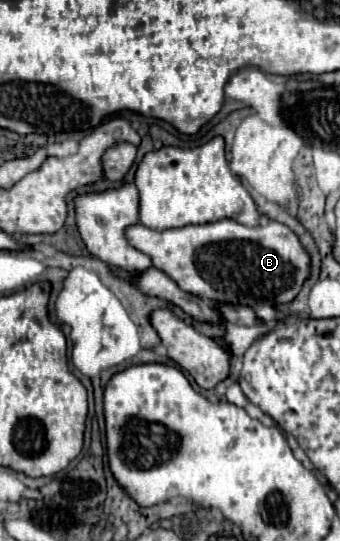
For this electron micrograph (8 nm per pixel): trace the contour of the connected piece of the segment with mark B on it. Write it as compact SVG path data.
M216 220L198 226L182 226L170 230L152 230L142 224L132 224L124 230L126 240L146 256L150 256L152 266L170 276L182 290L206 300L206 302L236 302L236 304L282 304L292 302L302 288L302 282L310 274L310 258L302 248L298 236L280 222L270 222L264 226L244 226L234 220Z

